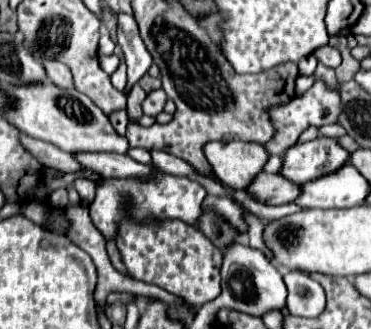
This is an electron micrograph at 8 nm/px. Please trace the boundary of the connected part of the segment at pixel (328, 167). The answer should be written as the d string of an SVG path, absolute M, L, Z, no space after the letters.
M315 138L311 142L301 142L283 154L281 176L293 180L295 184L305 184L323 174L335 172L349 160L349 154L333 138Z

